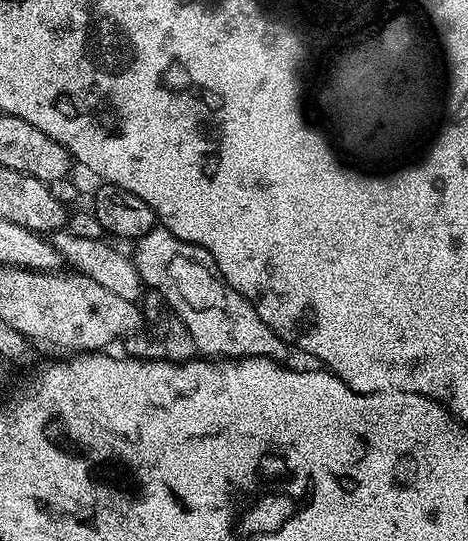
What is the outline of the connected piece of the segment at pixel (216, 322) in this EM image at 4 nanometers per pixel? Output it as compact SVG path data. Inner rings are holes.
M156 227L138 238L132 260L143 282L160 293L174 314L192 331L198 353L214 359L270 357L282 361L288 352L286 342L274 334L272 327L256 315L254 305L240 295L218 273L216 263L204 247L176 239L172 231Z

